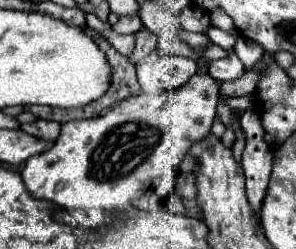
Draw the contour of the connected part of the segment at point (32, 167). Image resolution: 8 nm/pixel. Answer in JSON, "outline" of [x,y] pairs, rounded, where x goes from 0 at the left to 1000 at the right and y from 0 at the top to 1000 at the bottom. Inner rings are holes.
{"outline":[[[699,293],[652,301],[591,365],[470,373],[416,398],[355,462],[233,486],[172,598],[84,647],[78,735],[111,791],[206,831],[206,888],[280,920],[341,912],[368,896],[382,847],[449,831],[537,679],[578,655],[598,679],[639,590],[706,542],[733,414],[740,349]]]}

